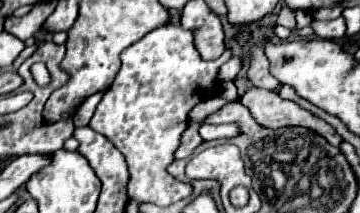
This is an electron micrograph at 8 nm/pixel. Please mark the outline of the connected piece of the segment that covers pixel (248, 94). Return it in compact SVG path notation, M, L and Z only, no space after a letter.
M248 88L238 98L238 102L246 104L246 108L250 108L250 114L254 114L254 120L258 120L258 124L266 128L268 126L304 126L304 128L318 132L322 138L326 138L334 146L342 142L342 138L334 132L330 124L302 110L298 104L282 100L276 92Z

